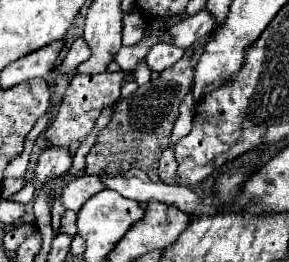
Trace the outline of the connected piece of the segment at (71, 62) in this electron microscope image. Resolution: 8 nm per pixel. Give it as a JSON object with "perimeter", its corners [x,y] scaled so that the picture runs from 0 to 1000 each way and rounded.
{"perimeter":[[[287,145],[260,153],[260,160],[246,168],[246,183],[239,183],[232,221],[225,221],[197,260],[190,260],[190,267],[197,267],[197,282],[225,290],[225,282],[260,275],[260,260],[266,260],[280,237],[294,237],[294,229],[301,229],[301,214],[315,214],[315,198],[308,198],[308,176],[294,168],[294,153],[287,153]]]}

